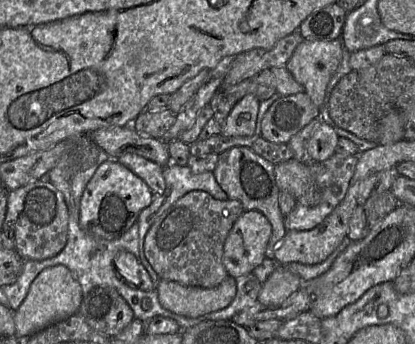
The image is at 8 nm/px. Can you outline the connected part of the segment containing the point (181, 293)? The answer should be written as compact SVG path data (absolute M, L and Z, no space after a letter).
M227 276L214 288L202 288L160 279L156 285L160 304L167 310L196 318L226 308L235 298L236 278Z

